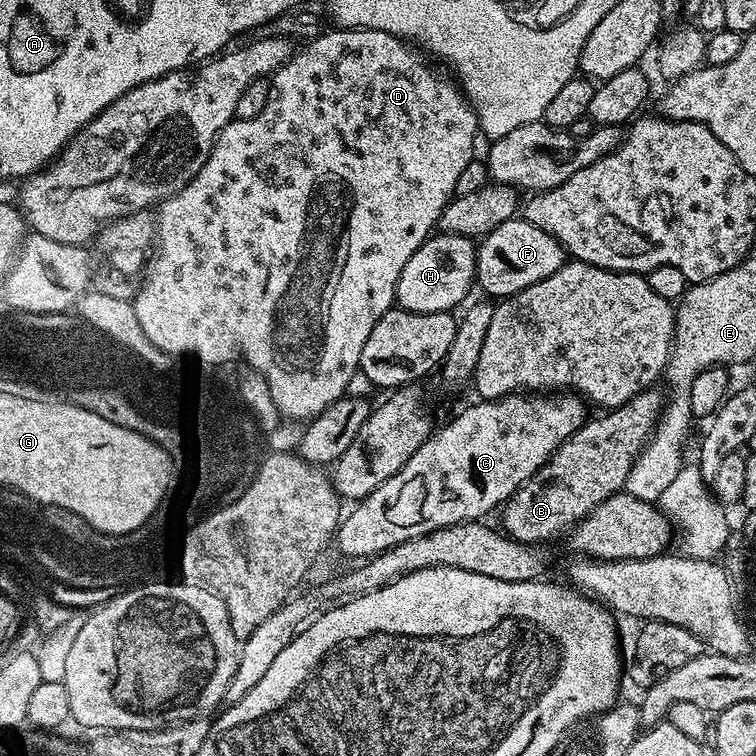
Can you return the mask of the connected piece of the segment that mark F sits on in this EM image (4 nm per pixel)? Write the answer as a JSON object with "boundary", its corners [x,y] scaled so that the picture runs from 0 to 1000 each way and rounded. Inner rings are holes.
{"boundary":[[[679,288],[664,294],[648,311],[634,319],[630,331],[630,369],[632,381],[646,394],[679,392],[717,368],[728,368],[733,357],[749,348],[746,327],[722,304],[712,304],[702,294],[692,288]]]}

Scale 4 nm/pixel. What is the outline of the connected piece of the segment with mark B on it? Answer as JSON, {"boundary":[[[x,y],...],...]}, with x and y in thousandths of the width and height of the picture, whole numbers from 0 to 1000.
{"boundary":[[[864,511],[847,519],[835,529],[828,532],[820,540],[811,540],[800,544],[799,550],[788,550],[774,554],[769,563],[755,579],[729,603],[725,610],[714,618],[701,634],[672,663],[665,668],[667,677],[665,702],[676,713],[687,714],[690,720],[713,721],[714,714],[730,714],[734,709],[750,705],[762,697],[769,688],[776,683],[792,667],[802,664],[815,651],[827,649],[833,622],[844,606],[844,601],[852,595],[862,577],[862,570],[873,557],[873,546],[878,542],[881,524],[877,517],[872,519],[872,512]]]}

